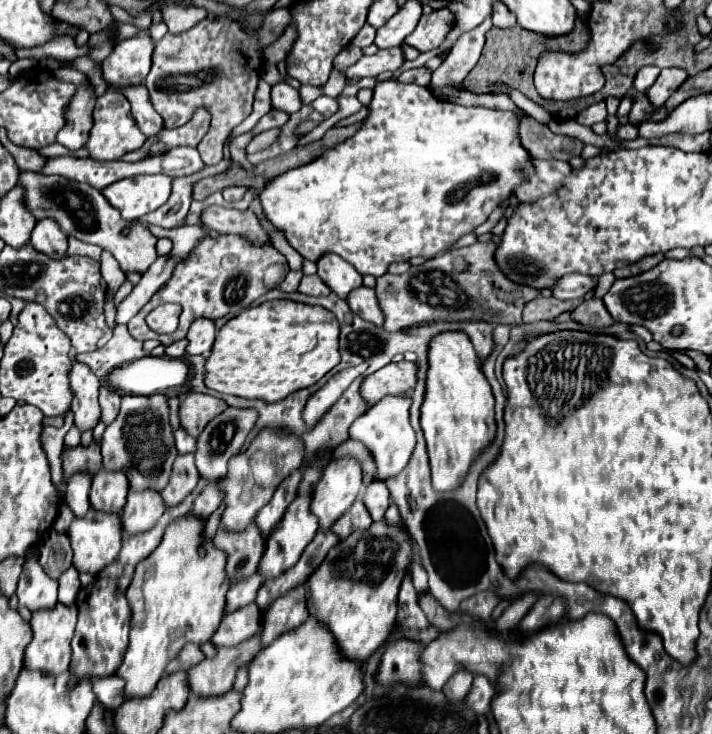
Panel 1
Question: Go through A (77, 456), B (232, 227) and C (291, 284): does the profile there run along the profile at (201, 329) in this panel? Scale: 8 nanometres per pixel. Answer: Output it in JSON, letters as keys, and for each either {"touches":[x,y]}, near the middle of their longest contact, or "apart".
{"A":"apart","B":"apart","C":"apart"}

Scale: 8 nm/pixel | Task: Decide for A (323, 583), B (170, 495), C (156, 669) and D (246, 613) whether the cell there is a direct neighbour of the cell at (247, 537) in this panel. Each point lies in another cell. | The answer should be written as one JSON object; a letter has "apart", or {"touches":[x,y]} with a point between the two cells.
{"A":"apart","B":"apart","C":{"touches":[225,560]},"D":"apart"}

